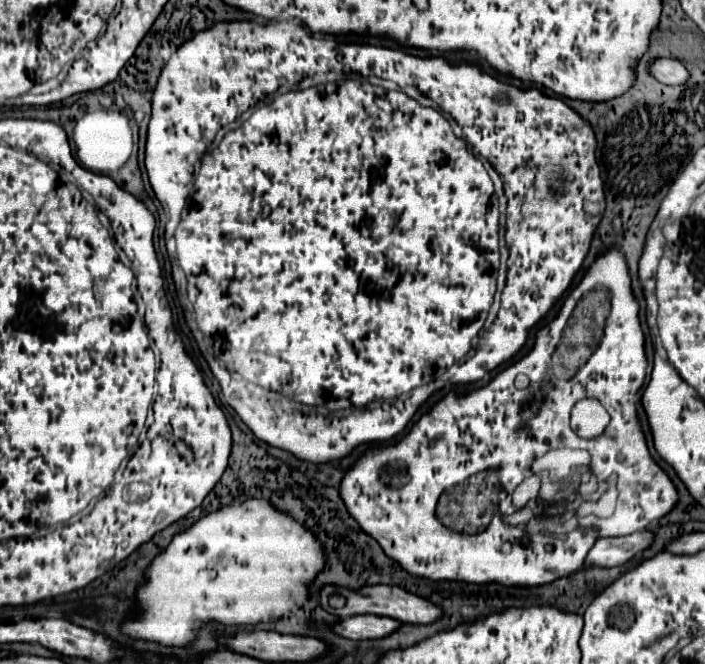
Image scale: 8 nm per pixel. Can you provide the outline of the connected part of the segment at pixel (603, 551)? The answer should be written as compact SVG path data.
M638 531L626 537L598 539L586 557L586 567L616 567L630 561L652 543L650 531Z

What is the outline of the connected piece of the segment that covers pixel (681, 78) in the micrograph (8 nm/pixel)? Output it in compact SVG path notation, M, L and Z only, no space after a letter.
M664 57L652 59L648 65L648 73L666 85L682 85L688 79L688 71L680 61Z

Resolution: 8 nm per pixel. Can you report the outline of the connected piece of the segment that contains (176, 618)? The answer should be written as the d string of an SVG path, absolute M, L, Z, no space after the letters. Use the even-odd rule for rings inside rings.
M258 499L230 505L202 517L190 529L178 533L152 561L146 571L146 583L136 593L138 605L142 607L142 617L138 623L124 623L122 631L136 639L184 647L194 639L202 621L218 621L222 625L254 625L258 621L276 619L284 611L304 605L308 599L308 585L316 573L322 571L322 567L322 545L288 513L280 513L266 501Z

